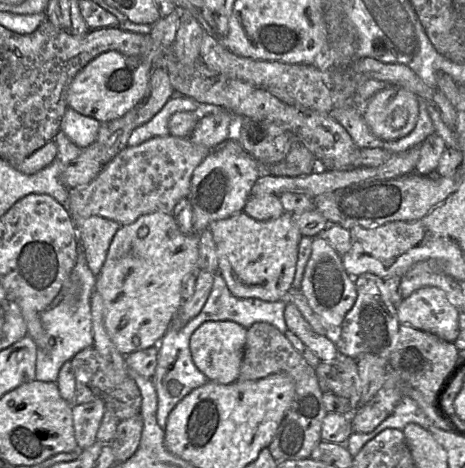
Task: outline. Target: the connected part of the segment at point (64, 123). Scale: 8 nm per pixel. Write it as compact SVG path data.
M68 107L61 121L60 131L83 149L96 141L100 124L98 120Z

